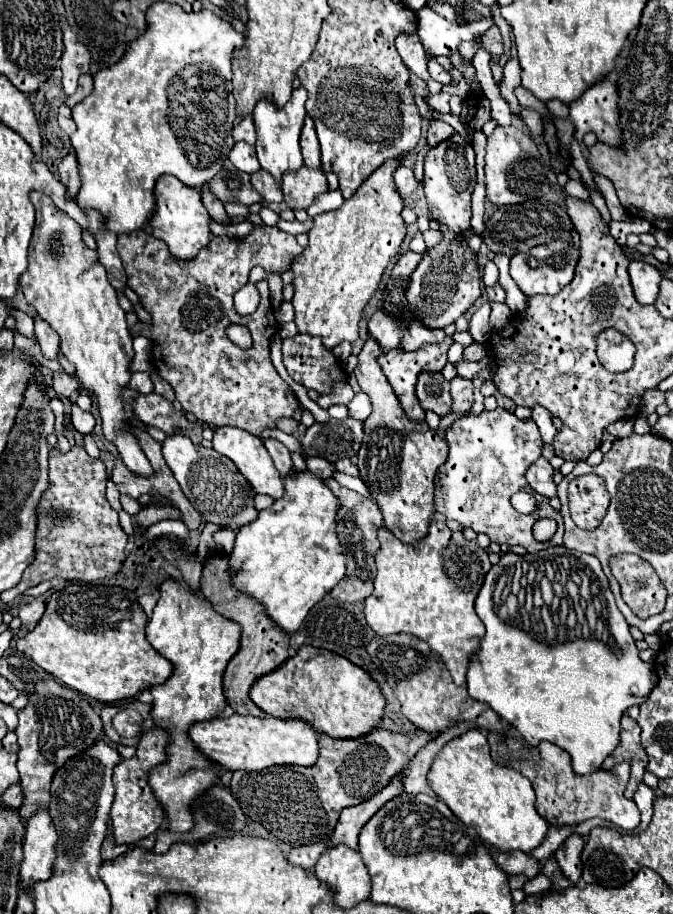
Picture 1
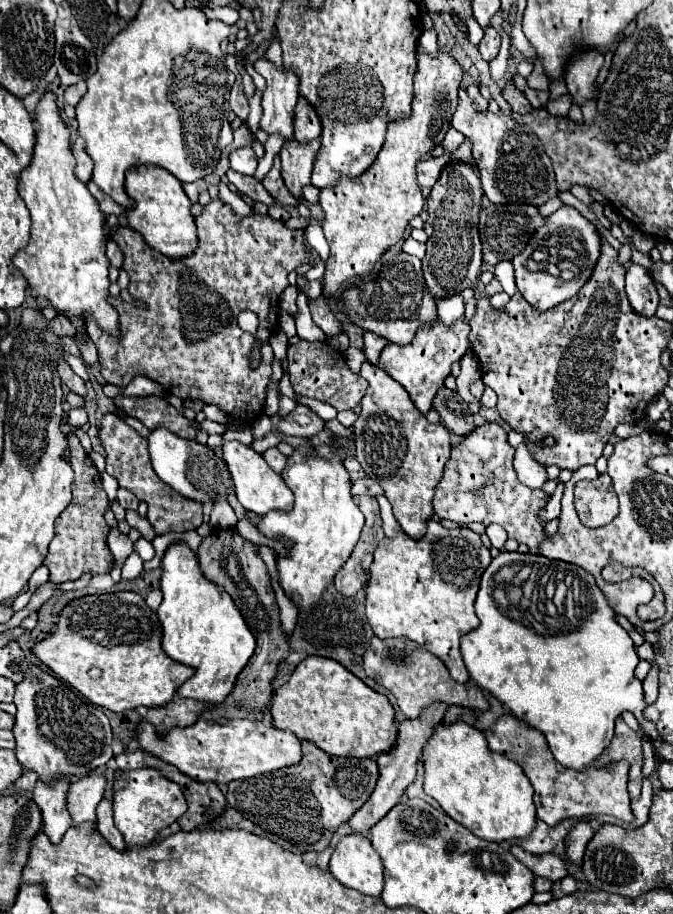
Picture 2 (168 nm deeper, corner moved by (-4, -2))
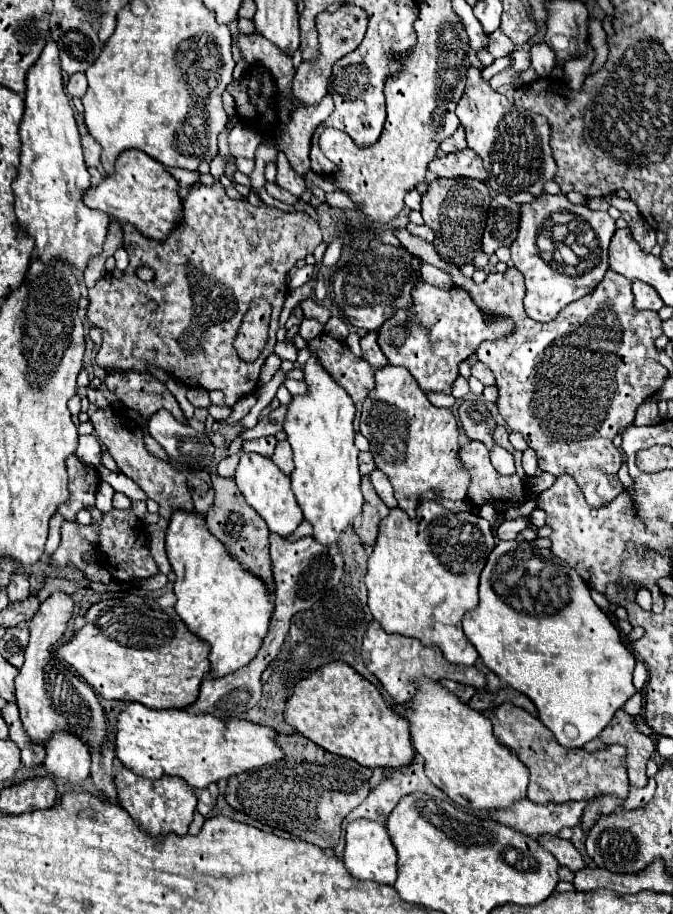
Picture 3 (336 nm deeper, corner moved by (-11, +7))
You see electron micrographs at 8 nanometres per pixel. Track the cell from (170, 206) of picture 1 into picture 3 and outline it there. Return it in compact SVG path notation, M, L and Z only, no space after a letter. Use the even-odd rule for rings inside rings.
M130 149L118 157L116 173L112 177L104 177L98 187L90 187L90 191L84 195L84 203L92 209L108 213L112 219L132 223L136 229L140 229L140 233L144 233L144 237L166 241L184 219L184 201L178 195L178 189L180 183L160 161L142 151Z

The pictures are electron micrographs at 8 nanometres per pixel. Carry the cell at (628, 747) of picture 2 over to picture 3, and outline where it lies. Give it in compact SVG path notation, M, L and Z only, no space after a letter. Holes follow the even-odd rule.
M618 709L616 717L612 719L612 723L600 733L600 739L606 745L618 743L624 745L628 749L628 777L630 777L630 785L634 787L646 787L648 777L646 777L646 761L650 759L652 751L654 751L654 743L648 735L640 733L636 729L634 719L624 711Z

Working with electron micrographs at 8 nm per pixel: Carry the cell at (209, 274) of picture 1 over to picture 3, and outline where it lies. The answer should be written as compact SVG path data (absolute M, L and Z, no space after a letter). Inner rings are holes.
M220 181L214 185L194 189L184 199L184 225L168 237L168 241L146 239L134 225L124 223L124 249L130 255L130 265L122 279L102 277L88 291L88 319L104 331L102 347L96 355L96 363L108 373L126 373L140 371L148 373L148 367L158 367L170 377L178 379L186 387L204 387L206 391L220 389L226 395L226 405L232 407L240 397L256 391L259 385L260 372L266 357L274 351L276 333L280 329L280 313L288 293L286 275L296 265L298 259L306 259L322 243L322 231L314 217L302 211L280 211L266 203L250 205L248 201L230 199ZM150 267L154 279L144 283L138 279L136 269ZM254 299L266 299L272 305L268 341L260 357L246 363L238 357L234 339L238 337L244 315L250 309Z

